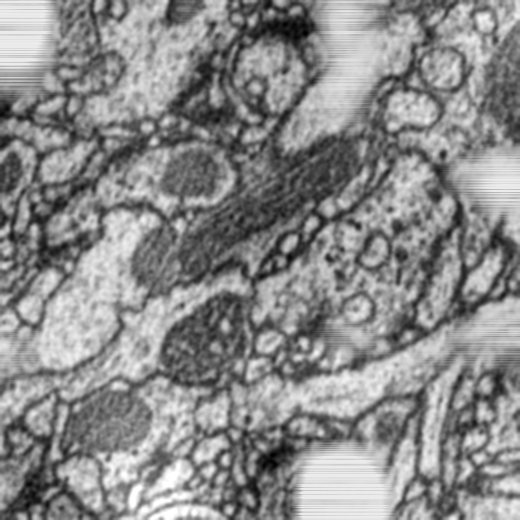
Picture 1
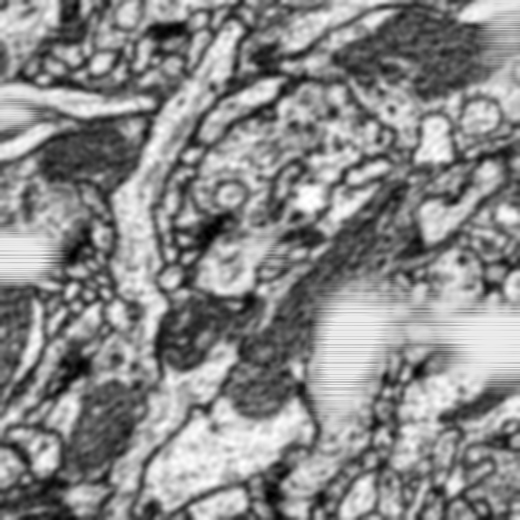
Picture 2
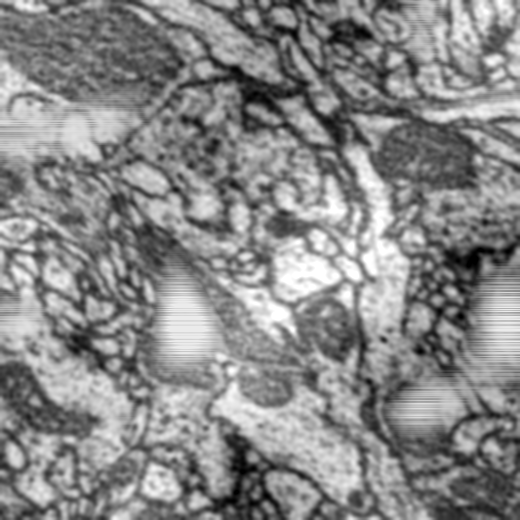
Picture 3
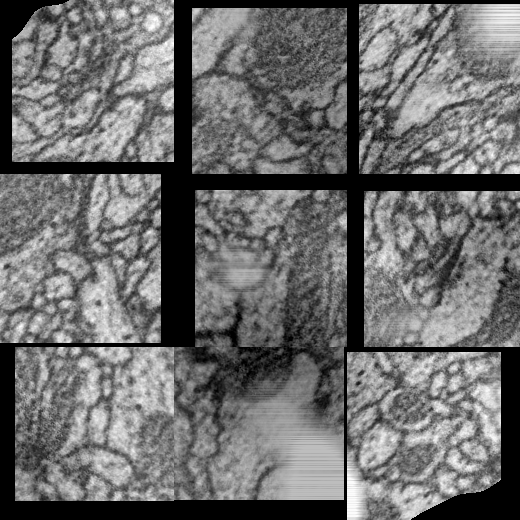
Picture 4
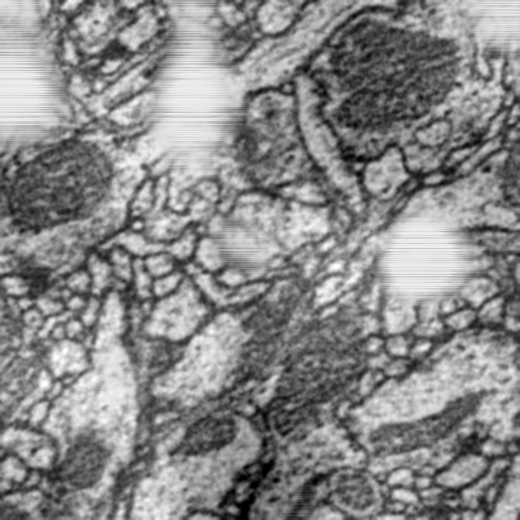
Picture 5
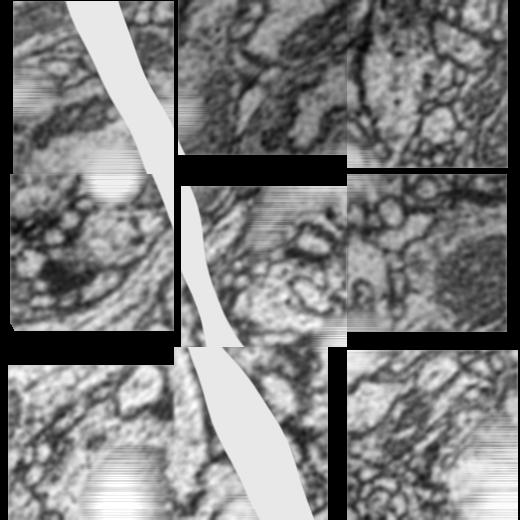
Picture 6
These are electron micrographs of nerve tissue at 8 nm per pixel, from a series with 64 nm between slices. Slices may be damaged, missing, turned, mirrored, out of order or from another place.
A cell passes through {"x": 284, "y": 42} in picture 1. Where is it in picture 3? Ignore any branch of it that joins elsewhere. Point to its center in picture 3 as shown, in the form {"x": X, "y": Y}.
{"x": 59, "y": 274}

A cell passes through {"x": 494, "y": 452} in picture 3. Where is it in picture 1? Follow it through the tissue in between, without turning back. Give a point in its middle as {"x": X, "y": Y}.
{"x": 63, "y": 518}

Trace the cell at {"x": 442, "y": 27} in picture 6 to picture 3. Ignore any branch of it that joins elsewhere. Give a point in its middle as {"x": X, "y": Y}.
{"x": 468, "y": 434}

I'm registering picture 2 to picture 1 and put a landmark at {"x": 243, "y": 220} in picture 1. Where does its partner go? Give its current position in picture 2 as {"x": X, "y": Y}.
{"x": 312, "y": 298}

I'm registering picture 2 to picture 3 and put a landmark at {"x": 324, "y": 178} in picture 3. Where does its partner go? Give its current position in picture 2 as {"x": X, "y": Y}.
{"x": 192, "y": 184}

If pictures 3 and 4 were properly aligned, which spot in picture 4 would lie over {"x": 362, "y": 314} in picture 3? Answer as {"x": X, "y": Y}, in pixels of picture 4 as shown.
{"x": 135, "y": 338}

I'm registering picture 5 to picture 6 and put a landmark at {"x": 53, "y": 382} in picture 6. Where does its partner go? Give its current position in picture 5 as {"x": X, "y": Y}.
{"x": 467, "y": 199}

